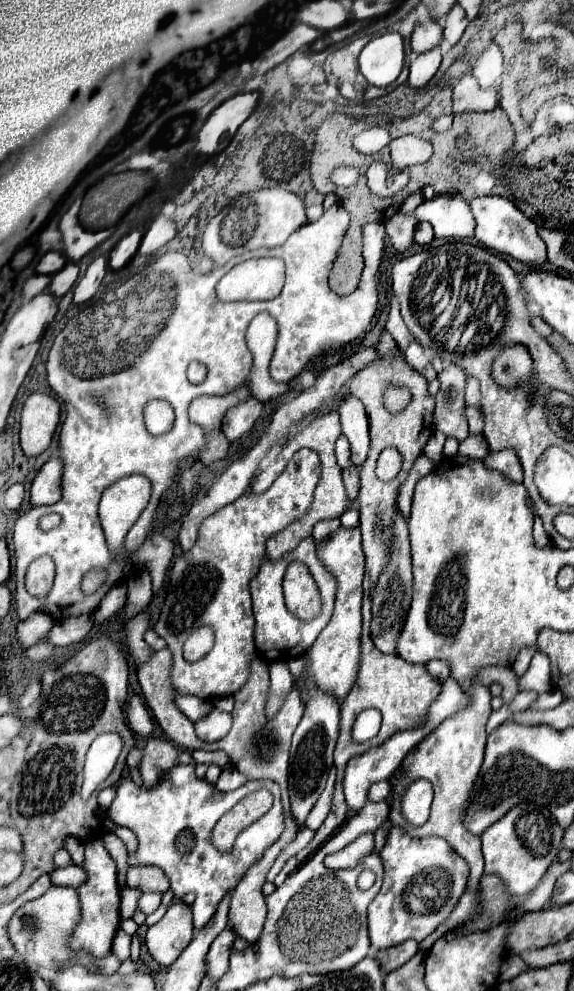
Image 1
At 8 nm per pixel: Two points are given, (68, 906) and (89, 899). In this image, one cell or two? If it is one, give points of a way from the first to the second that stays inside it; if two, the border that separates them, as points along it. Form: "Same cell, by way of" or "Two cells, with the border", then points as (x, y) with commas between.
Two cells, with the border (70, 939), (73, 935), (73, 930), (76, 930), (76, 927), (80, 924), (81, 919), (81, 905), (77, 888)

